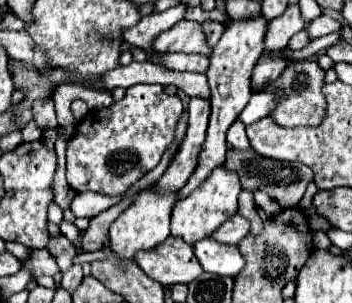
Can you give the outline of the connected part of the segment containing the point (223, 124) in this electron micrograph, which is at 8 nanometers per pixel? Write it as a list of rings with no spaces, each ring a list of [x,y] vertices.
[[[259,16],[255,20],[231,22],[227,26],[227,30],[223,32],[221,40],[215,44],[213,54],[211,54],[211,66],[207,70],[207,78],[211,82],[211,118],[209,118],[207,138],[205,138],[203,150],[199,154],[197,170],[193,172],[189,182],[179,190],[179,198],[193,192],[203,182],[203,178],[207,178],[207,174],[215,166],[221,166],[225,162],[225,154],[227,154],[225,132],[249,102],[249,96],[251,96],[251,90],[249,90],[251,70],[253,70],[255,62],[263,54],[263,34],[265,34],[265,30],[267,30],[267,20],[263,16]]]

